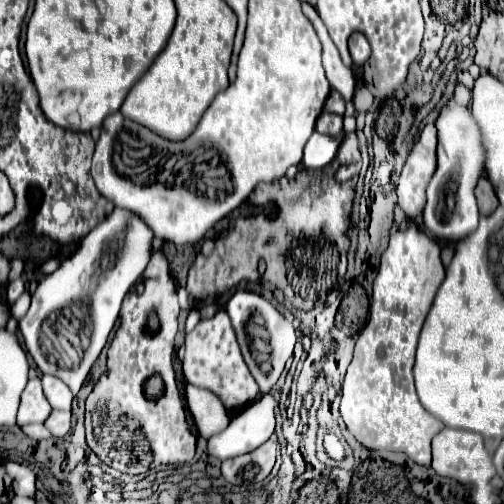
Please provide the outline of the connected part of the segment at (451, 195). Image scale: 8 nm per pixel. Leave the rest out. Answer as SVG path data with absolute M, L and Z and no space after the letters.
M454 97L442 107L438 119L438 167L428 185L428 203L424 207L424 225L430 235L446 241L460 241L478 227L478 205L474 197L474 187L484 175L486 151L482 147L482 133L472 117L470 105L460 105Z

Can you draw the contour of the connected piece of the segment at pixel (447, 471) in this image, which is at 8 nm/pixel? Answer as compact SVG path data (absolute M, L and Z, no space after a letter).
M442 429L434 439L432 439L432 469L442 475L456 479L462 485L468 483L480 483L480 481L490 481L496 475L496 469L492 465L492 457L488 455L484 447L484 439L480 433L472 431L462 431L462 429Z

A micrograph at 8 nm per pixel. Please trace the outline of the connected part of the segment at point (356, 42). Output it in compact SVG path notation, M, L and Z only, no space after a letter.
M352 33L350 35L350 41L348 41L348 47L350 47L350 55L352 55L352 61L354 65L364 65L370 57L370 45L366 41L366 37L362 33Z

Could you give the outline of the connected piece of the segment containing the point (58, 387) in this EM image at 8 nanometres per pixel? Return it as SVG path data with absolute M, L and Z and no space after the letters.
M42 375L42 387L44 387L44 395L46 395L48 403L52 405L52 409L70 411L74 395L64 381L60 381L54 375Z

